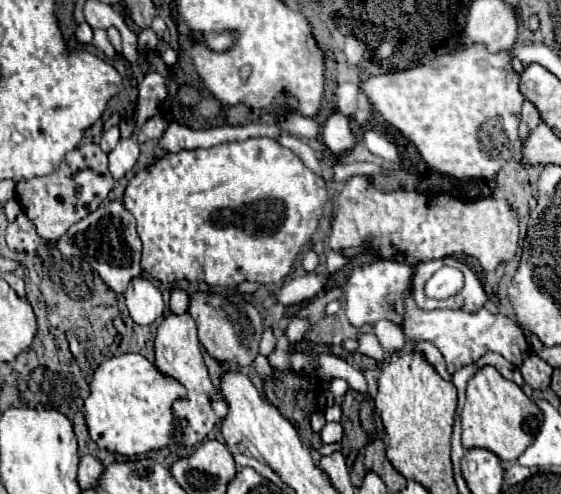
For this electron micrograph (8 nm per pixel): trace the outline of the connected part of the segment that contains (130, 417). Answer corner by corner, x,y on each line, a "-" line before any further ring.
123,354
105,360
93,374
91,394
85,400
85,422
99,448
125,456
159,450
177,440
185,420
175,418
171,404
185,398
185,388
171,376
161,374
141,354

